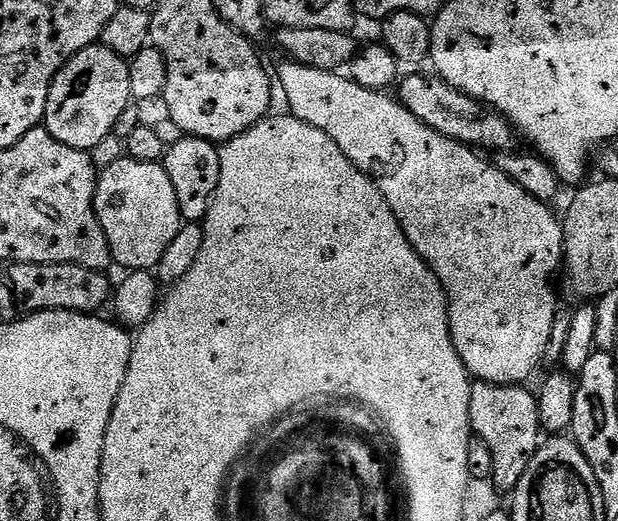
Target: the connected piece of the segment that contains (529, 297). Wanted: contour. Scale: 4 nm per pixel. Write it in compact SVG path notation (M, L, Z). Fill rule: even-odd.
M284 61L280 67L280 79L278 75L278 87L279 90L280 87L284 90L284 99L288 102L287 110L293 117L298 121L306 121L306 125L314 125L314 129L322 129L322 133L326 133L326 137L330 137L330 141L334 141L334 145L338 145L338 149L346 153L348 160L359 171L371 177L374 185L382 193L382 197L386 197L386 205L390 205L394 217L398 217L402 225L402 233L406 233L410 245L420 254L420 258L424 260L424 264L430 268L444 290L444 296L448 299L450 337L454 341L454 349L458 349L458 357L462 357L462 365L466 365L469 376L482 383L493 383L503 387L527 384L529 382L527 379L539 369L540 362L547 357L548 346L552 343L552 334L556 331L556 291L552 288L552 274L555 271L557 274L562 267L564 225L558 215L551 211L553 208L549 204L530 197L526 189L514 185L510 177L506 177L488 159L484 160L483 154L477 153L465 143L454 141L430 129L422 121L418 121L418 117L414 117L414 113L410 113L410 109L406 109L399 98L392 96L391 99L391 94L383 91L362 89L362 85L348 78L347 74L323 71L310 65Z

